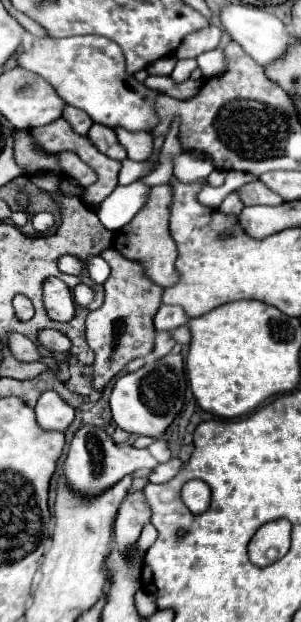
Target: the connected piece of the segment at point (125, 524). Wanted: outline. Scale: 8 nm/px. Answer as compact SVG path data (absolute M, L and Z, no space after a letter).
M131 492L123 504L119 506L117 518L115 518L115 540L117 548L123 550L137 542L141 530L145 524L151 522L151 508L143 496L143 492Z

